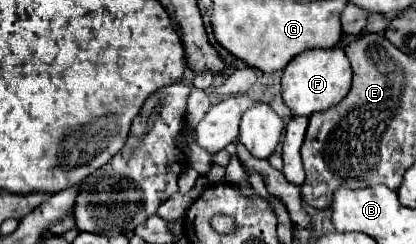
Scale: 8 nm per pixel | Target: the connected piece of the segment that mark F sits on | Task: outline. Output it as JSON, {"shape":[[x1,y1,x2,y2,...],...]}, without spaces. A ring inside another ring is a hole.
{"shape":[[327,48,327,50,307,50,295,56,281,78,281,94,285,104,297,116,311,116,313,112,321,112,339,104,351,88,351,66,343,52,343,48]]}

